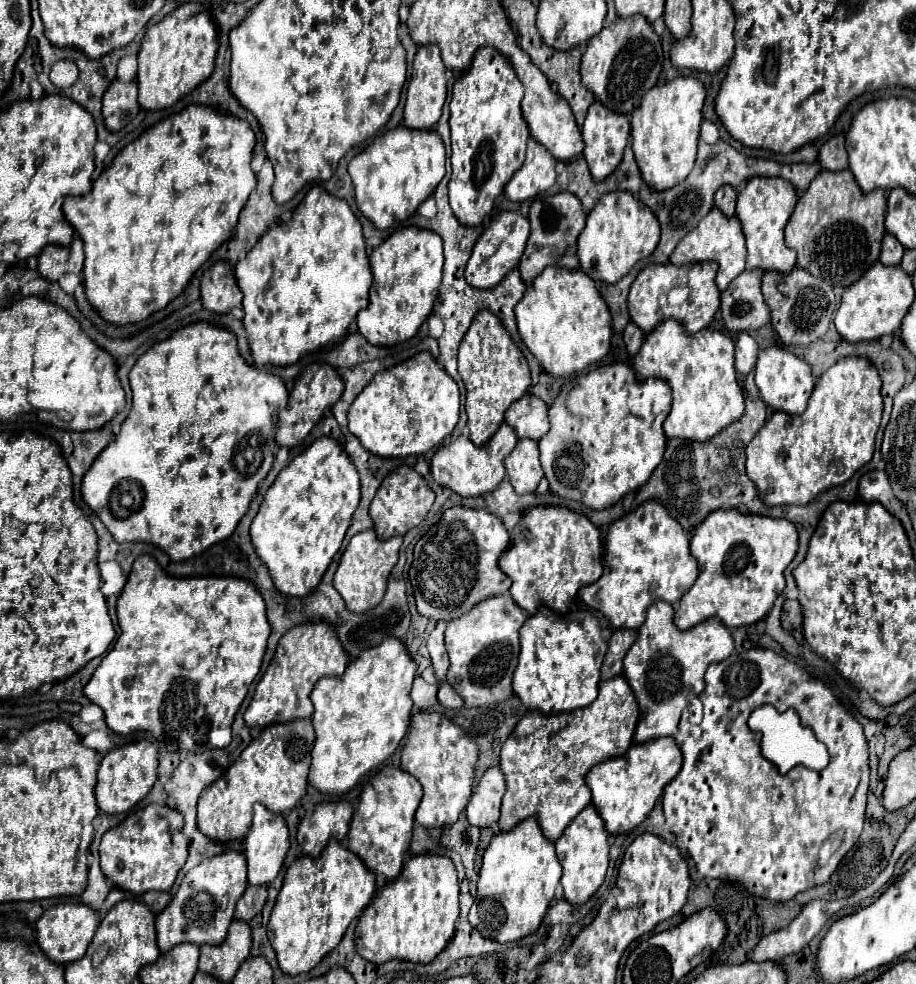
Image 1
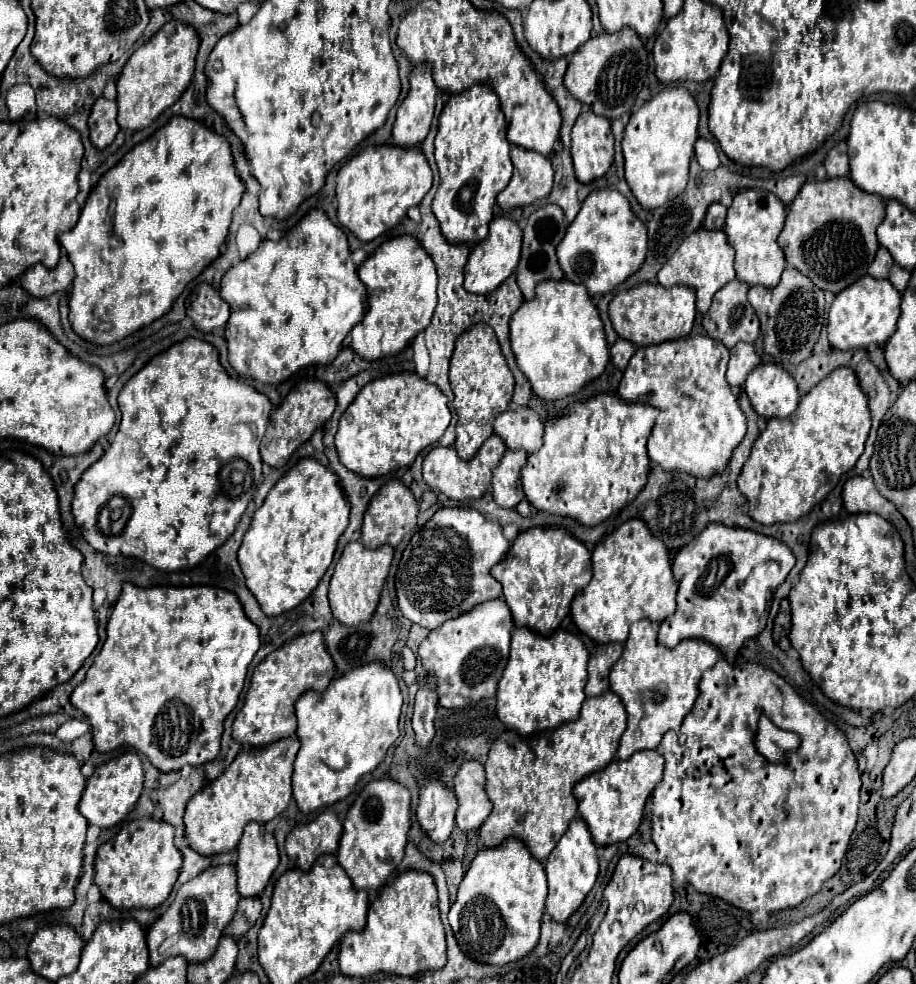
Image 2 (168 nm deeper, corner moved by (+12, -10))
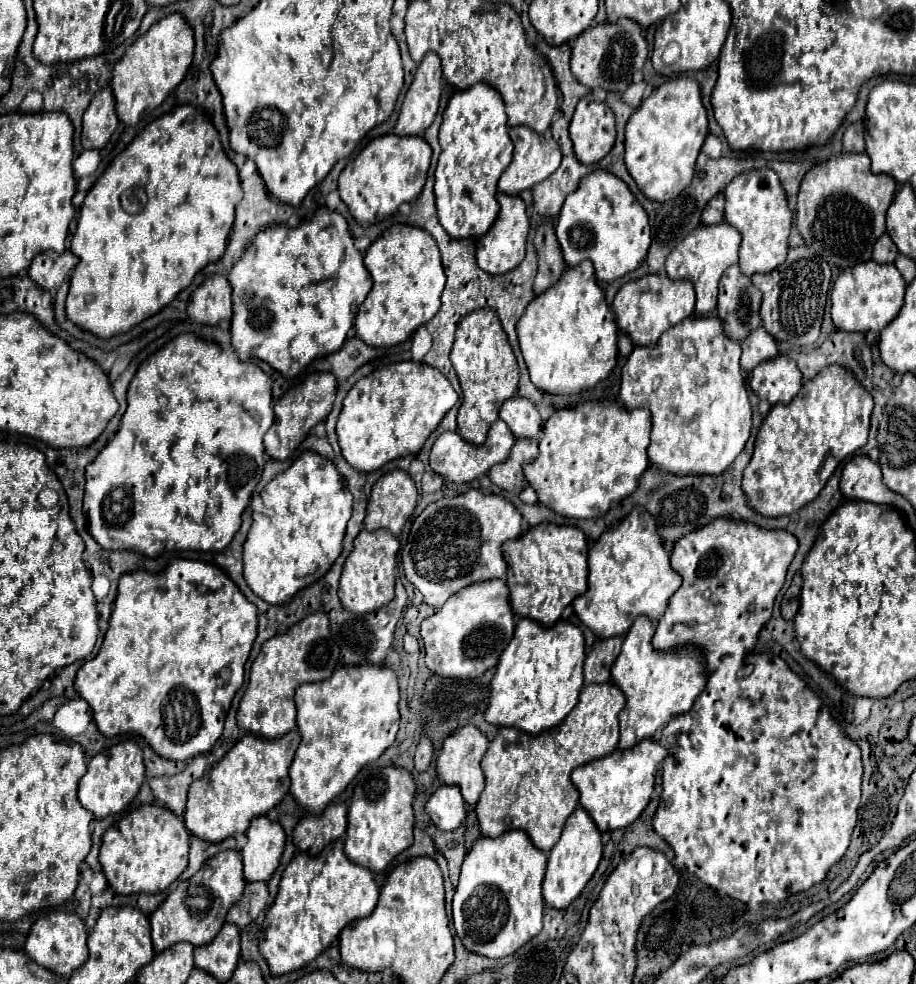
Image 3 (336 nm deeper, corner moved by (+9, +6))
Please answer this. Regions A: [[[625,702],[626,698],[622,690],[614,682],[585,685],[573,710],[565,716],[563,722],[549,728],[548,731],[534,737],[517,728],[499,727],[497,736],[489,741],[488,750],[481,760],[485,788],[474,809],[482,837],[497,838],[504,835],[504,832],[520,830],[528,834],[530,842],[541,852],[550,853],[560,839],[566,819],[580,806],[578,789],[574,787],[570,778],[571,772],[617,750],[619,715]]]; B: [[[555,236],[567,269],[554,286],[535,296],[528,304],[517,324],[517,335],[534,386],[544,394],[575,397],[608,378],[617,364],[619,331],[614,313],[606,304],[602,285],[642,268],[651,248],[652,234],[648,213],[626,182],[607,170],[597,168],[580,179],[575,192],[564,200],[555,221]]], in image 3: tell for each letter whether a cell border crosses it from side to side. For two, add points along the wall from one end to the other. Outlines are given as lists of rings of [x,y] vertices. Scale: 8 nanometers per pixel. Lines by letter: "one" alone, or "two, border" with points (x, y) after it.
A: one
B: two, border (567, 268), (576, 265), (584, 258), (588, 258), (593, 265), (595, 279), (602, 284)

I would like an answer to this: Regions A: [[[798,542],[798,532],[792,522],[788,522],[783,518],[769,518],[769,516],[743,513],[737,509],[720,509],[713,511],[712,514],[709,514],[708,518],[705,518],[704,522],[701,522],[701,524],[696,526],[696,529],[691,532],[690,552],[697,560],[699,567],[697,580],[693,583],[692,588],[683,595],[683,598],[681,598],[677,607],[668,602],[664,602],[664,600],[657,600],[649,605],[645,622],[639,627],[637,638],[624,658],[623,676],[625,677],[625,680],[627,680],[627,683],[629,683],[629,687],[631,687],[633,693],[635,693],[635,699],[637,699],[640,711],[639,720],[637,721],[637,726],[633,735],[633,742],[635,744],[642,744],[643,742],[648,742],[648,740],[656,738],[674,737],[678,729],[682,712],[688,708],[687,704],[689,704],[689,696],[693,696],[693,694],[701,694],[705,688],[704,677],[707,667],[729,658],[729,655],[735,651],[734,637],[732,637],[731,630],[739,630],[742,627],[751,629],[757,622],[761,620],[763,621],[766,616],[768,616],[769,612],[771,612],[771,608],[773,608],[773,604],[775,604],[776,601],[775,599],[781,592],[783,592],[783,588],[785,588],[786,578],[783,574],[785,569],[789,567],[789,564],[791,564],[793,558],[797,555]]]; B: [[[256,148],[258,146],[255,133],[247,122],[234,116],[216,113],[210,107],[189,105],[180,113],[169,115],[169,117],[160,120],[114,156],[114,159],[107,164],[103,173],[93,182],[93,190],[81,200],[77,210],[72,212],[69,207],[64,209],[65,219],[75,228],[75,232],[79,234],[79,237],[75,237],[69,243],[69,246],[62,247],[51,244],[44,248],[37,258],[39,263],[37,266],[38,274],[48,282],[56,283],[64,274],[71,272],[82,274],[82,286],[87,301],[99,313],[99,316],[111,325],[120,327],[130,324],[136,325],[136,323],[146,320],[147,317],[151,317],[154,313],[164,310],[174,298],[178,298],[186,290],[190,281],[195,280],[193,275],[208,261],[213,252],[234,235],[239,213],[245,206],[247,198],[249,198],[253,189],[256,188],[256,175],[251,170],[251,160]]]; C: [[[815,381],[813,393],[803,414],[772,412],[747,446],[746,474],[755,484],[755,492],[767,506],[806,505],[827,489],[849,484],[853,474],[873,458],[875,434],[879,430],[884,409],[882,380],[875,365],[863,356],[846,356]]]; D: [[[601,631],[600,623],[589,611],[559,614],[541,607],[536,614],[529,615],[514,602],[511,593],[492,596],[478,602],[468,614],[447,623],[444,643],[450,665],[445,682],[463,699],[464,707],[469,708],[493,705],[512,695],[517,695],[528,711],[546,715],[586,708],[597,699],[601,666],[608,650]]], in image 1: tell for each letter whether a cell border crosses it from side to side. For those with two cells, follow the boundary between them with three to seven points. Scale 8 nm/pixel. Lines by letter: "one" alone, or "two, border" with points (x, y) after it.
A: two, border (676, 607), (673, 611), (673, 622), (680, 629), (686, 629), (715, 616), (730, 630)
B: two, border (80, 237), (83, 242), (84, 251), (82, 273)
C: one
D: two, border (530, 615), (519, 629), (517, 663), (511, 679), (511, 688), (514, 694)

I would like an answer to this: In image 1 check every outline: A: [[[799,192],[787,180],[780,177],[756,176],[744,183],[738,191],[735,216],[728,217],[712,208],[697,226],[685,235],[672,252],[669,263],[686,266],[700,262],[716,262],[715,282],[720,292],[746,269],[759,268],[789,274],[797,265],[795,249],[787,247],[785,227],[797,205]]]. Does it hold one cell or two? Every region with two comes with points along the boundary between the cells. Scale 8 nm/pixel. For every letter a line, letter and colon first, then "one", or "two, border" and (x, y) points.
A: two, border (736, 216), (745, 238), (746, 268)

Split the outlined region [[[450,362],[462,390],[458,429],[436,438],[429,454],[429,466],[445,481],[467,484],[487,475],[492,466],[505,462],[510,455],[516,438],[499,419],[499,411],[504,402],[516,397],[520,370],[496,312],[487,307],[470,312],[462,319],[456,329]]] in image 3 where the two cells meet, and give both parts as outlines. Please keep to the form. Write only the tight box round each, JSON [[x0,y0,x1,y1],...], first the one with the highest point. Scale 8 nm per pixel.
[[450,307,520,444],[429,419,516,484]]

